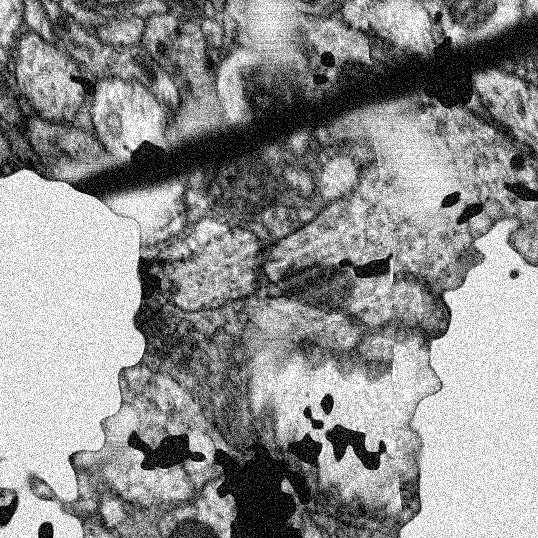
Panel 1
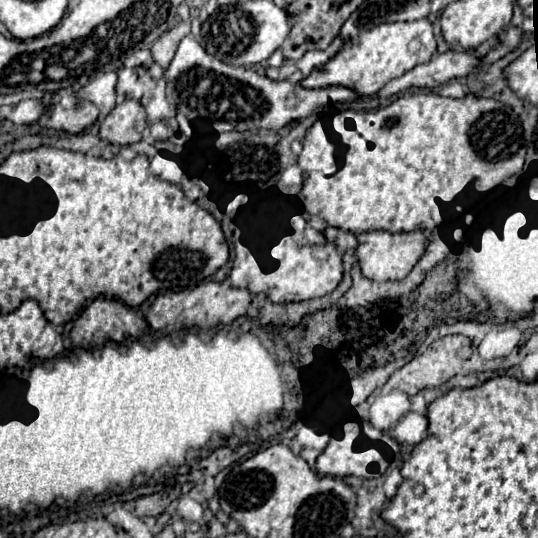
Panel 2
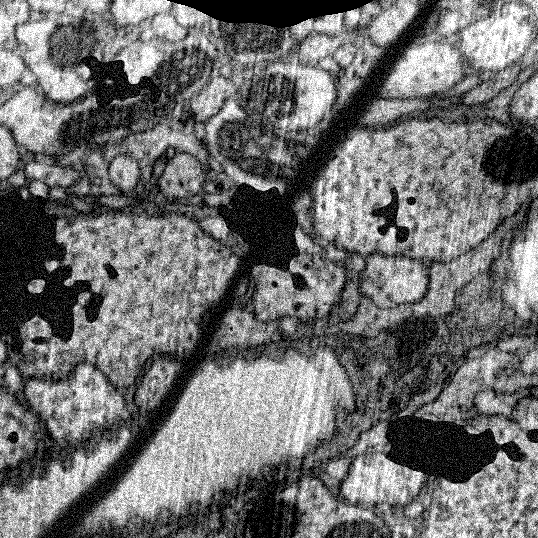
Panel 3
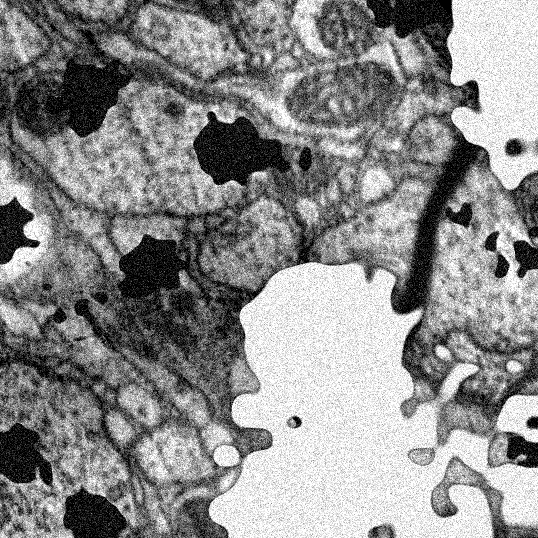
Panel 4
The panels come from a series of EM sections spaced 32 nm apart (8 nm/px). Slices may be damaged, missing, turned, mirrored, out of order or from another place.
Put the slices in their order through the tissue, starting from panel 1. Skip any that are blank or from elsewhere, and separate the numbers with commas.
1, 2, 4, 3

